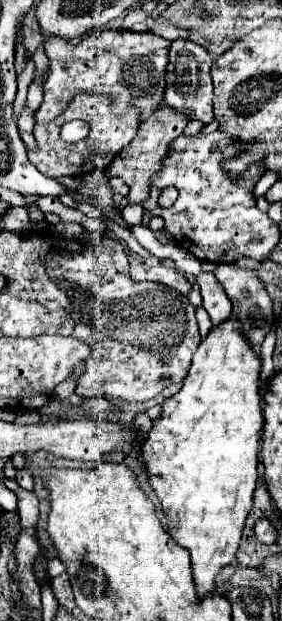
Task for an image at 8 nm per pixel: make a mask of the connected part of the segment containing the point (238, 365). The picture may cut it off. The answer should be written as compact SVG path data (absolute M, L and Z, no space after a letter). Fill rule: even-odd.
M230 316L214 326L206 340L200 342L182 390L162 404L164 412L154 420L140 448L140 460L146 464L150 486L154 488L162 508L170 510L168 532L190 552L196 594L200 594L200 598L212 592L216 574L234 560L244 520L252 508L252 494L258 480L256 464L260 452L260 430L264 426L258 390L260 368L260 356L244 338L238 318Z

